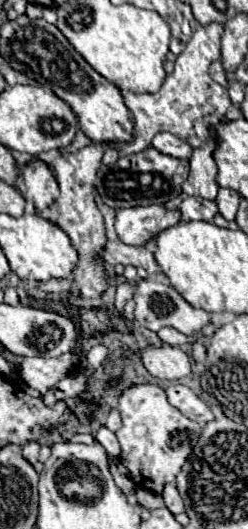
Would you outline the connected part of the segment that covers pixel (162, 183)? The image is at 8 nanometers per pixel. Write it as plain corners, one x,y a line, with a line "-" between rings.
149,147
147,151
135,155
123,155
115,165
101,165
95,179
95,189
101,195
103,203
113,209
121,207
137,207
137,205
163,205
171,197
179,195
179,187
183,179
187,179
189,163
185,159
175,159
163,155

